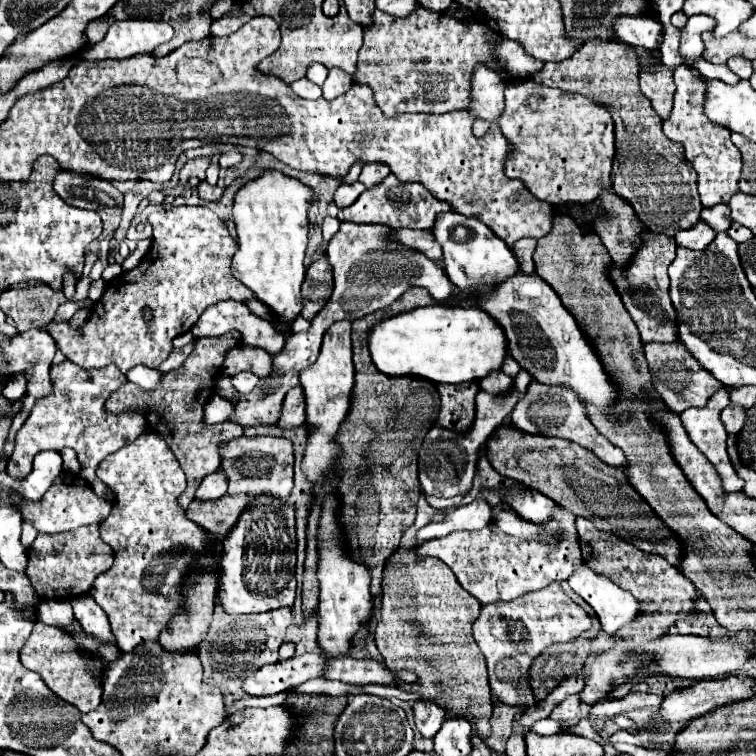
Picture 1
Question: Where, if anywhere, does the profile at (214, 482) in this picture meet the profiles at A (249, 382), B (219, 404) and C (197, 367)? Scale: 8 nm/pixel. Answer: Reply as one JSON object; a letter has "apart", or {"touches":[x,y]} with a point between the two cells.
{"A":"apart","B":"apart","C":{"touches":[202,479]}}

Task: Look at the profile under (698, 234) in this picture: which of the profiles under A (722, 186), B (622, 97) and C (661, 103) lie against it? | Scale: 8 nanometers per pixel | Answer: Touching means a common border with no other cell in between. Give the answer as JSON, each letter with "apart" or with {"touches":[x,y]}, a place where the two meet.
{"A":"apart","B":{"touches":[686,228]},"C":"apart"}

